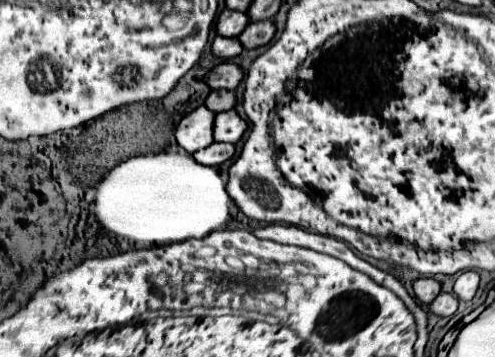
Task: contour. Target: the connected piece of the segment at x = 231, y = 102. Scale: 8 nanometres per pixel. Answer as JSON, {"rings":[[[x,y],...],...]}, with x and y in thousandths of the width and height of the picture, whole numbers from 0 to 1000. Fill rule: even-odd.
{"rings":[[[430,252],[410,286],[426,314],[459,314],[463,303],[475,297],[475,263],[463,252]]]}

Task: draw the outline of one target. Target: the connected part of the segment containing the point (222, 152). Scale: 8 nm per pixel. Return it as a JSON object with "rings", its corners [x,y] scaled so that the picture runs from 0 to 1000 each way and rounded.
{"rings":[[[430,398],[426,409],[394,426],[390,443],[398,443],[398,454],[410,459],[410,465],[442,465],[442,459],[459,454],[471,431],[475,431],[471,403],[438,403],[438,398]]]}

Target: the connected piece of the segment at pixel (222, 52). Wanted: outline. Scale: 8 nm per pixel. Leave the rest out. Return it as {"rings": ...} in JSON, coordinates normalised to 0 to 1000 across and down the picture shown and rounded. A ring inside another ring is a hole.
{"rings":[[[438,101],[426,123],[426,146],[430,157],[442,157],[442,162],[475,162],[483,157],[491,140],[491,129],[483,123],[479,106],[446,106]]]}

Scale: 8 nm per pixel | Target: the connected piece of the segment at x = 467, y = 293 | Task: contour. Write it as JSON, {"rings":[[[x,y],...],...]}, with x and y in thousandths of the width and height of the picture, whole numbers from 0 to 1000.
{"rings":[[[935,762],[919,790],[919,829],[927,840],[947,846],[960,829],[964,801],[968,801],[968,768],[964,762]]]}

